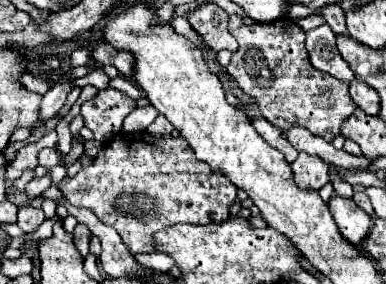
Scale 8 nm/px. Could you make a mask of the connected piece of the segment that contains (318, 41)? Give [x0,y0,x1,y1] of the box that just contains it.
[305,25,355,81]

